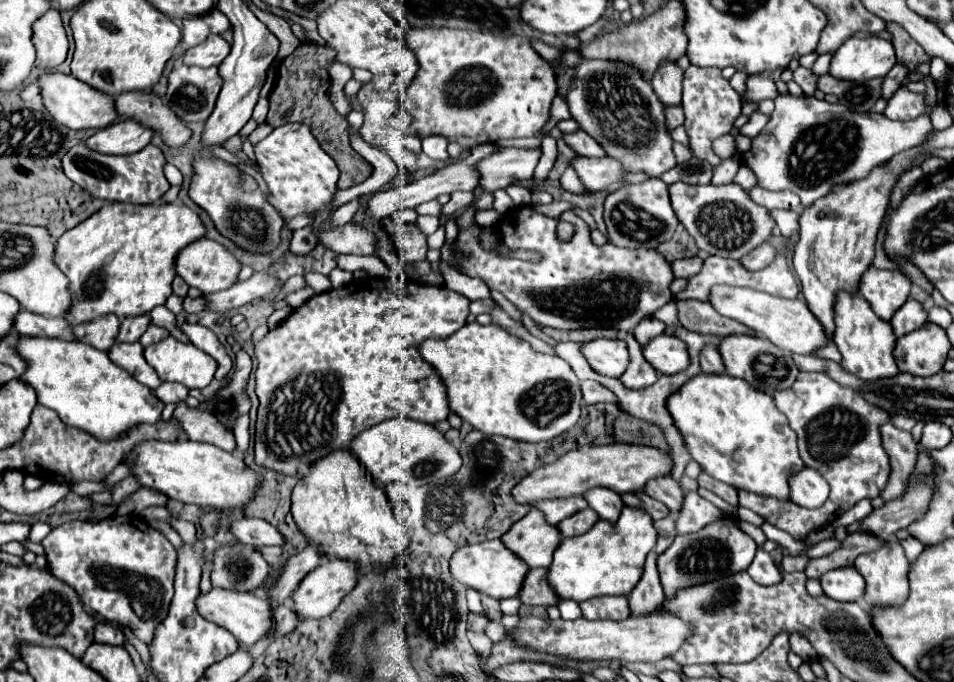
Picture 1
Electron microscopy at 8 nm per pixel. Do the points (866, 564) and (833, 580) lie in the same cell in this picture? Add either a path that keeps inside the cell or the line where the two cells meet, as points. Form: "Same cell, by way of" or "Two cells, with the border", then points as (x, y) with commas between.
Two cells, with the border (853, 566), (860, 572), (860, 575), (865, 579), (865, 593), (863, 601)

